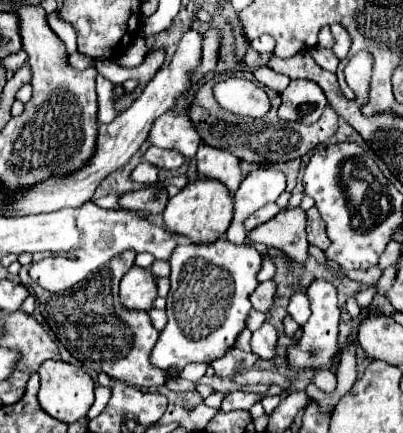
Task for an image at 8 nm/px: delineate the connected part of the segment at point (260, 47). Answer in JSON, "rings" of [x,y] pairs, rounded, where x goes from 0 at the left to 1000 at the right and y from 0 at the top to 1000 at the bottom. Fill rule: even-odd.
{"rings":[[[650,81],[625,95],[625,113],[640,122],[675,122],[680,113],[680,90],[670,81]]]}

